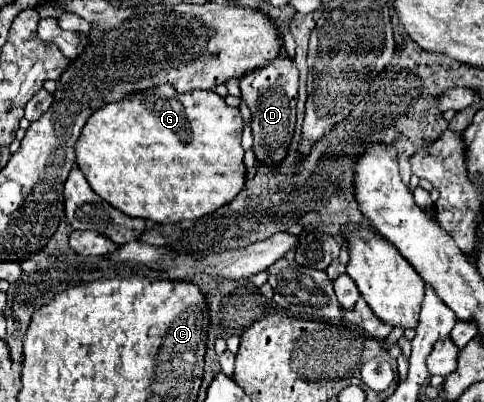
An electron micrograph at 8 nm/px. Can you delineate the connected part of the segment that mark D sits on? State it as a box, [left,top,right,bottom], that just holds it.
[241,52,299,162]

